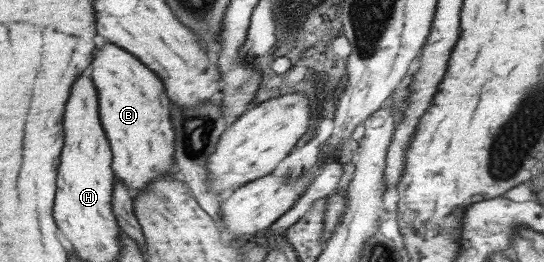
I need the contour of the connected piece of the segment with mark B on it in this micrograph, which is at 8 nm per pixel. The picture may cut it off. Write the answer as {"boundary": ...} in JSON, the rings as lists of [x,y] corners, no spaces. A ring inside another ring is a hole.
{"boundary":[[[101,39],[90,71],[100,94],[101,122],[112,144],[114,154],[112,167],[116,172],[116,178],[121,178],[121,182],[135,196],[139,192],[145,192],[157,178],[163,178],[167,174],[176,174],[180,177],[175,164],[177,143],[175,143],[175,125],[171,119],[173,103],[169,98],[164,80],[133,53],[104,39]]]}

